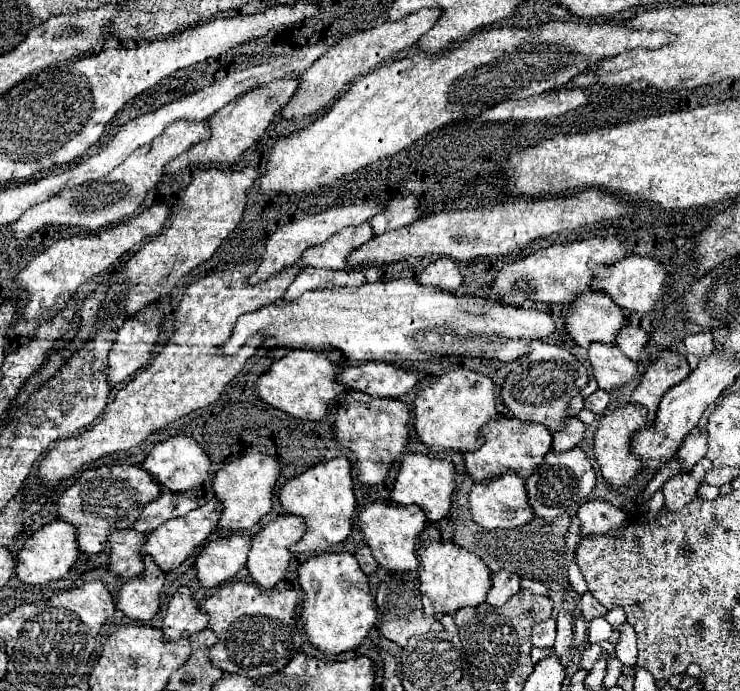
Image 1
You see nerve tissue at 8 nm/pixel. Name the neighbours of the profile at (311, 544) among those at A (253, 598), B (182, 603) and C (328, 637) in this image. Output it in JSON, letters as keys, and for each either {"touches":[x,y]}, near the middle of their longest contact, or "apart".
{"A":"apart","B":"apart","C":{"touches":[317,552]}}

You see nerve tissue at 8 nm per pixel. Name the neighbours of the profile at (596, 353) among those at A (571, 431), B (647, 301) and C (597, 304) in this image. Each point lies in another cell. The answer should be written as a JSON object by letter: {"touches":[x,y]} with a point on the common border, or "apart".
{"A":"apart","B":"apart","C":{"touches":[600,342]}}

